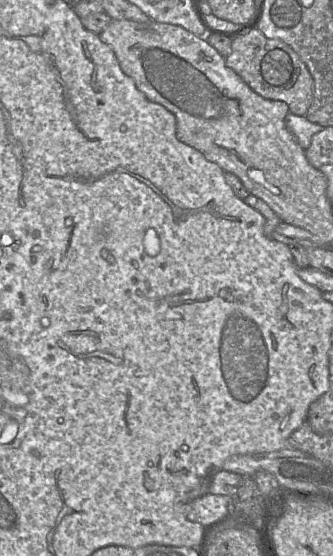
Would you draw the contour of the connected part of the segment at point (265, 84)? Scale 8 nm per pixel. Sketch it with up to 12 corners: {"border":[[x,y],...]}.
{"border":[[258,28],[225,62],[261,97],[306,115],[313,77],[298,54]]}

